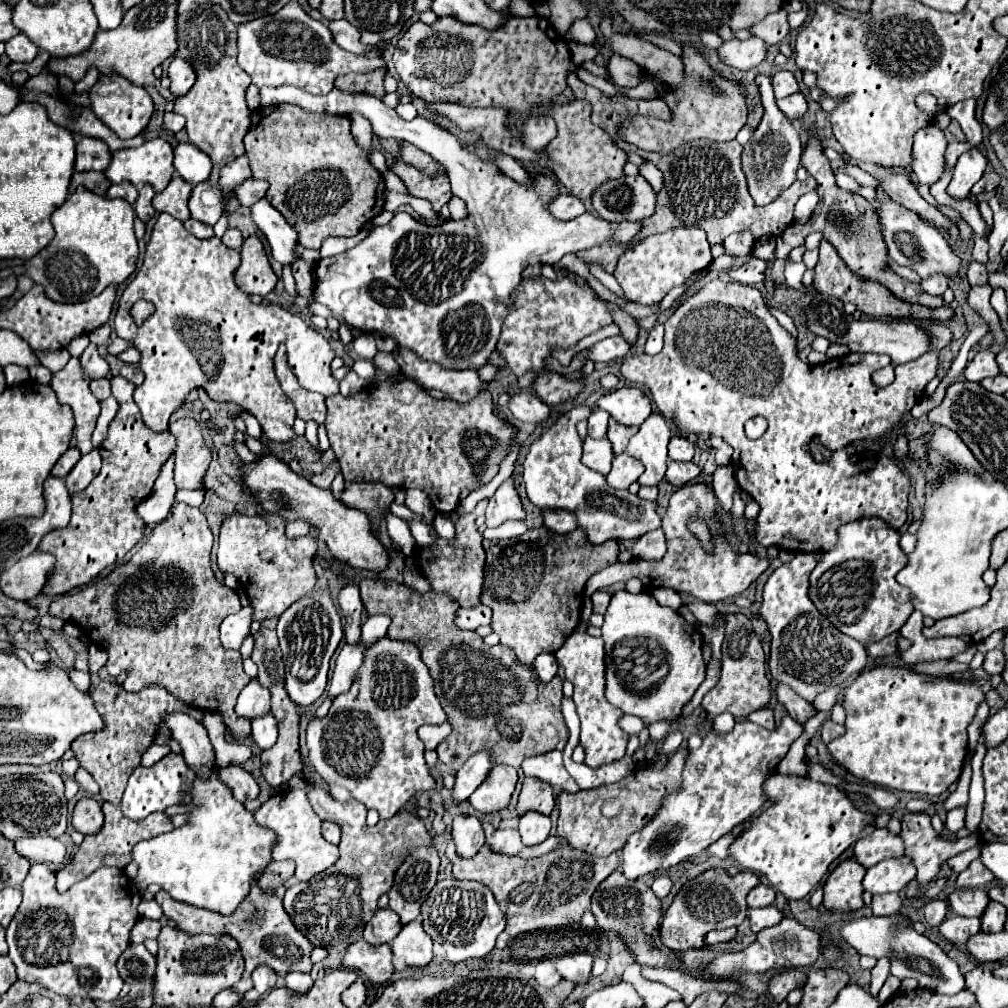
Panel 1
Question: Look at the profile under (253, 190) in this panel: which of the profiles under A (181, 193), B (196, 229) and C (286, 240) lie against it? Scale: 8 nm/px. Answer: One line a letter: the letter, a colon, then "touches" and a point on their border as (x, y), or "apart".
A: apart
B: apart
C: touches (257, 201)

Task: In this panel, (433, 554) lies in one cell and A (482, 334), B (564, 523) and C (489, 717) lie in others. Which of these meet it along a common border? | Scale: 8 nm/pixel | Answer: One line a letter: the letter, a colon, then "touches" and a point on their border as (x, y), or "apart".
A: apart
B: apart
C: touches (448, 595)

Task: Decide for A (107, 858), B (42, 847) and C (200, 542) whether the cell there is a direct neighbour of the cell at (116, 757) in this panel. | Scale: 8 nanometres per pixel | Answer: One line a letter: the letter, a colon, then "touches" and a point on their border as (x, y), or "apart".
A: touches (112, 803)
B: apart
C: touches (167, 690)

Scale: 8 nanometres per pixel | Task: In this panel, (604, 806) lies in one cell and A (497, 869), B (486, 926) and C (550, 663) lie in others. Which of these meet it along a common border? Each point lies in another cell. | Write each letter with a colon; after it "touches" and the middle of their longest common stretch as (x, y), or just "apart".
A: touches (588, 852)
B: apart
C: apart

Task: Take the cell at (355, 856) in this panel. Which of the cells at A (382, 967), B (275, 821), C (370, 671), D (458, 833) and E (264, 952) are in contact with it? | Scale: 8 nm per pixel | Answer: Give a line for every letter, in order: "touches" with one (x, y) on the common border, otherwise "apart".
A: touches (351, 943)
B: touches (325, 869)
C: touches (394, 814)
D: apart
E: touches (295, 926)

